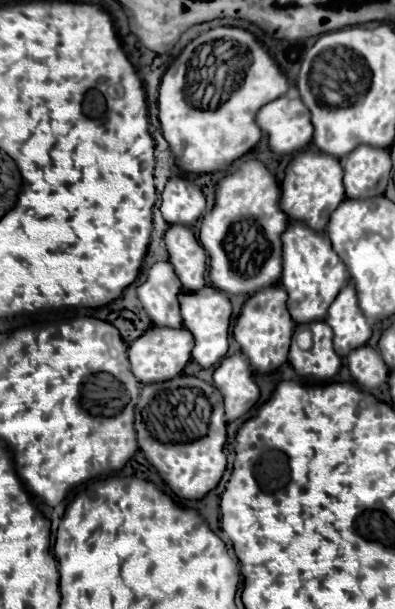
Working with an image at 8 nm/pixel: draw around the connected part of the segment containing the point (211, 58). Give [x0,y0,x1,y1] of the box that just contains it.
[158,25,290,173]

